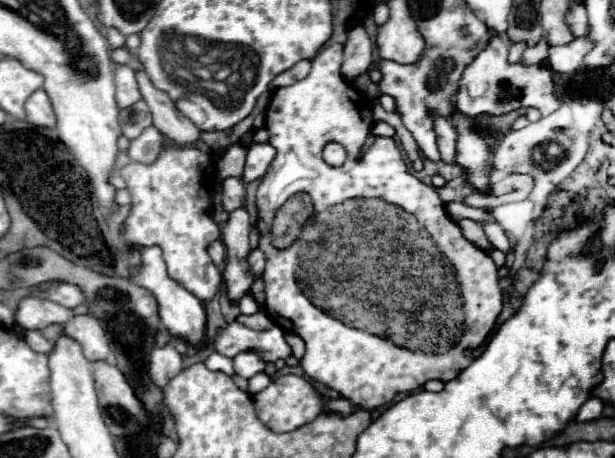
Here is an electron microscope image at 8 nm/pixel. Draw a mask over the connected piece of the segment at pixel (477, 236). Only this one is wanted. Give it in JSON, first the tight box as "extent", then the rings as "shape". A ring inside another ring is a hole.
{"extent":[457,220,493,252],"shape":[[[459,220],[457,224],[459,224],[459,228],[463,230],[463,236],[465,236],[471,244],[475,244],[477,248],[483,248],[483,250],[487,250],[487,252],[493,248],[493,246],[489,244],[485,232],[481,230],[481,226],[479,226],[477,222],[473,222],[473,220]]]}

